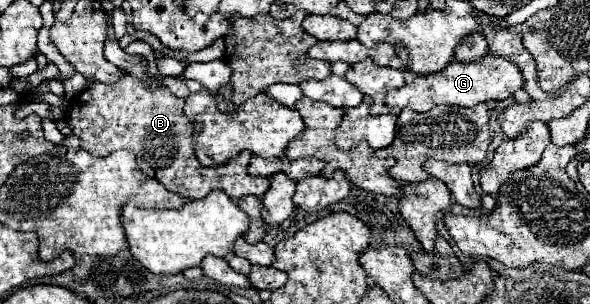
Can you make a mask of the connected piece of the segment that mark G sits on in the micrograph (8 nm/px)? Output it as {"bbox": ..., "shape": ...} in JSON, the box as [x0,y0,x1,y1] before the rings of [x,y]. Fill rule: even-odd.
{"bbox":[387,55,523,111],"shape":[[[487,55],[479,63],[449,63],[447,69],[433,75],[419,75],[411,83],[403,85],[401,89],[387,93],[389,107],[409,107],[413,111],[429,111],[435,105],[461,105],[461,107],[475,107],[483,101],[501,101],[515,95],[515,91],[523,89],[523,73],[515,67],[515,63],[503,57]]]}

